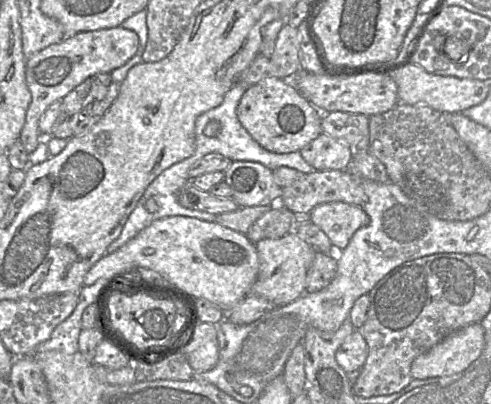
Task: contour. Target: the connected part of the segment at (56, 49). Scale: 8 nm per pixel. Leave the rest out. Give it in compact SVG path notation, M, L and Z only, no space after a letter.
M117 26L66 36L61 42L49 45L26 59L25 79L31 100L20 140L27 154L32 153L41 140L39 120L52 103L62 100L88 77L111 73L126 64L138 52L139 44L139 37L134 31Z

